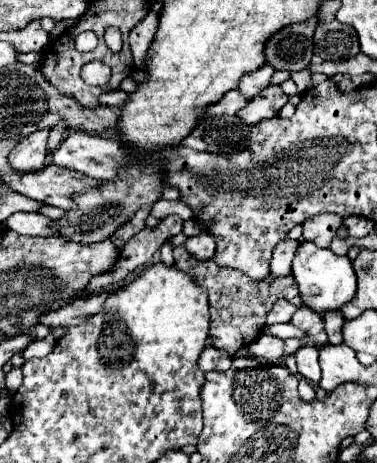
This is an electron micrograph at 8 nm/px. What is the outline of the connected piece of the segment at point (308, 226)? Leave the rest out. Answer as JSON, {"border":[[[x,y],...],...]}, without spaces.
{"border":[[[320,213],[302,223],[304,239],[312,241],[318,247],[328,247],[336,237],[336,229],[342,225],[342,217],[336,213]]]}

